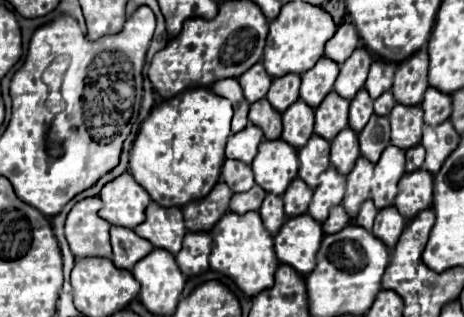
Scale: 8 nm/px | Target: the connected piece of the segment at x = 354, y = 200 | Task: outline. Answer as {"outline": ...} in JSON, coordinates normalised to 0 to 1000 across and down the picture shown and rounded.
{"outline":[[[776,492],[767,505],[763,536],[746,555],[750,562],[750,593],[746,593],[737,650],[741,650],[741,662],[754,688],[772,681],[772,662],[776,662],[780,637],[797,618],[802,549],[806,549],[806,517],[797,505],[789,505],[784,492]]]}

